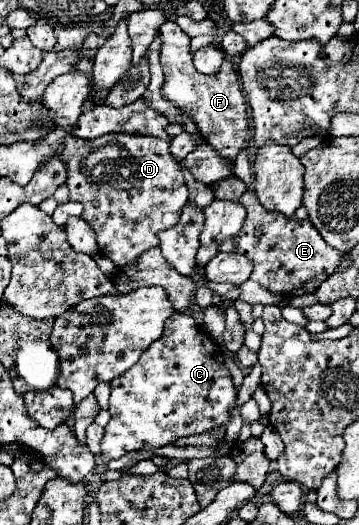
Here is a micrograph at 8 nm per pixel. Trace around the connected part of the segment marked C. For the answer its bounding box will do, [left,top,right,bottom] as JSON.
[102,313,238,459]

